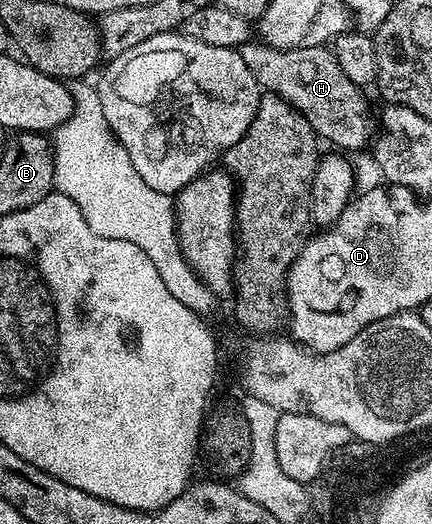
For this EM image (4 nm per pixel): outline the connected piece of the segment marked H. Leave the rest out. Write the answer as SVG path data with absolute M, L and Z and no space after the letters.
M250 42L241 45L243 62L247 62L247 70L251 70L257 83L266 93L273 93L289 103L310 123L317 136L322 141L330 140L332 146L346 153L357 152L360 148L368 149L375 136L375 116L369 113L369 104L361 97L362 89L339 70L339 62L333 57L332 51L325 46L311 46L310 48L271 48L264 42Z

